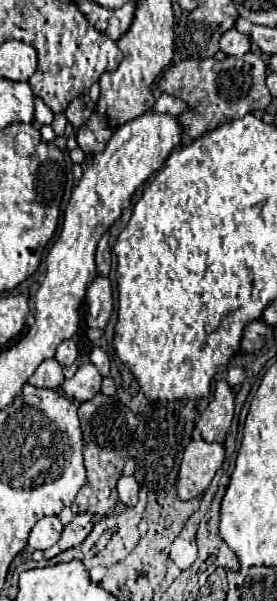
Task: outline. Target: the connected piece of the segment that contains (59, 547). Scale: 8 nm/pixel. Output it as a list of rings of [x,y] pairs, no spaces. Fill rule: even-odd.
[[[82,512],[82,514],[76,514],[74,520],[70,524],[64,526],[64,532],[62,532],[62,538],[48,550],[44,550],[44,560],[50,560],[54,558],[56,554],[72,548],[72,546],[78,546],[92,530],[92,516]]]

